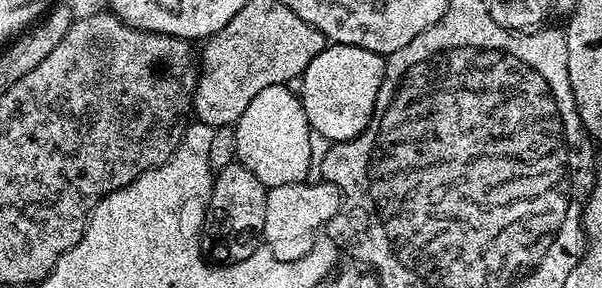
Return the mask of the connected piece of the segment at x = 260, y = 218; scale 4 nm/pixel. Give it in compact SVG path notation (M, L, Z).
M241 162L224 166L224 170L216 173L206 207L204 231L200 237L205 255L211 261L232 266L263 247L266 190L260 178L256 178L256 174L252 174L252 170L245 168Z

